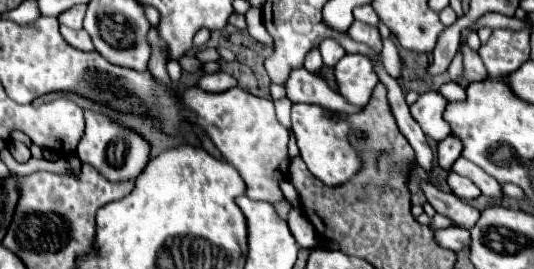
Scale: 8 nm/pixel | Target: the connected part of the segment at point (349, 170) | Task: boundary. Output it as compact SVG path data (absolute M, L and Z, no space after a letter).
M295 103L291 107L291 121L293 121L293 133L297 139L297 147L301 151L301 159L305 161L307 169L321 179L329 187L337 187L347 183L355 173L361 171L363 159L359 151L349 143L347 135L351 131L349 121L331 115L329 109L323 109L321 105L303 105Z

